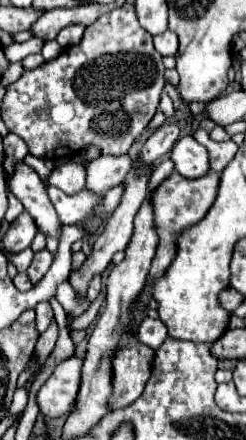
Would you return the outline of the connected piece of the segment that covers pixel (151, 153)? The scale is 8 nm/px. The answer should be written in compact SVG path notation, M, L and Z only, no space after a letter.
M163 124L161 128L157 128L153 132L153 136L145 142L141 154L147 162L155 162L157 158L161 158L163 154L167 154L173 144L177 142L179 138L179 128L175 124Z

